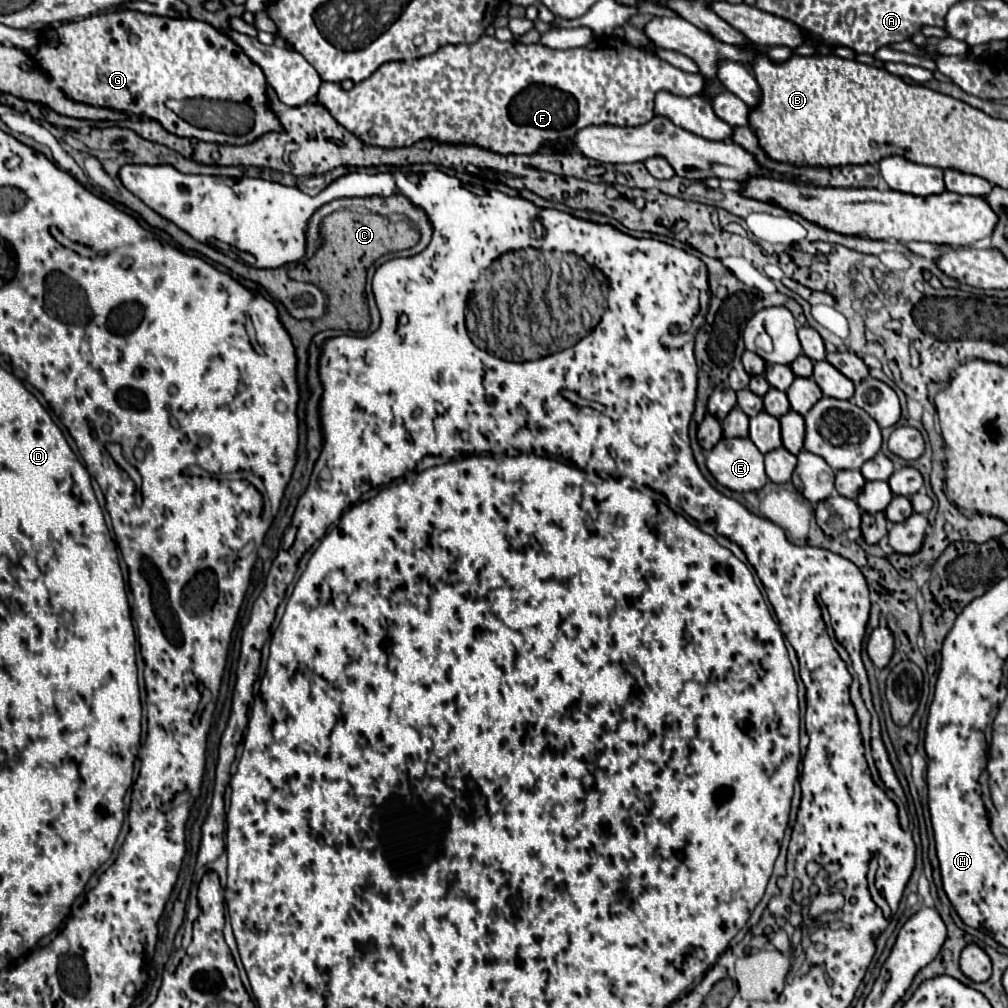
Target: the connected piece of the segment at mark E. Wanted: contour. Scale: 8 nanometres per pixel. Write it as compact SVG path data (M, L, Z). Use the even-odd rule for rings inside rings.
M723 438L707 456L713 478L735 492L761 490L767 484L763 454L749 438Z

